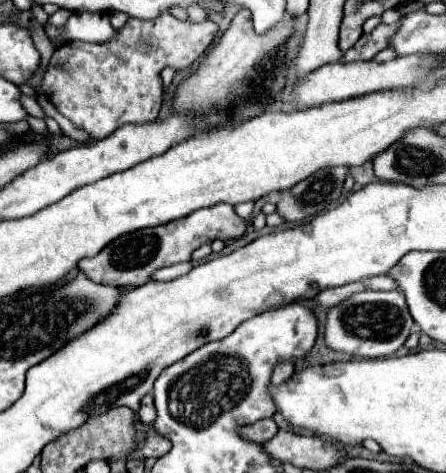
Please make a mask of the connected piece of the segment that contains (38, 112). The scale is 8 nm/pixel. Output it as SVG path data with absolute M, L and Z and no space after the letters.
M21 96L21 100L23 100L23 106L25 106L25 110L27 110L31 116L35 116L35 118L41 118L41 120L45 120L45 118L47 118L47 116L45 116L45 112L43 112L43 108L37 104L37 100L35 100L35 98Z

